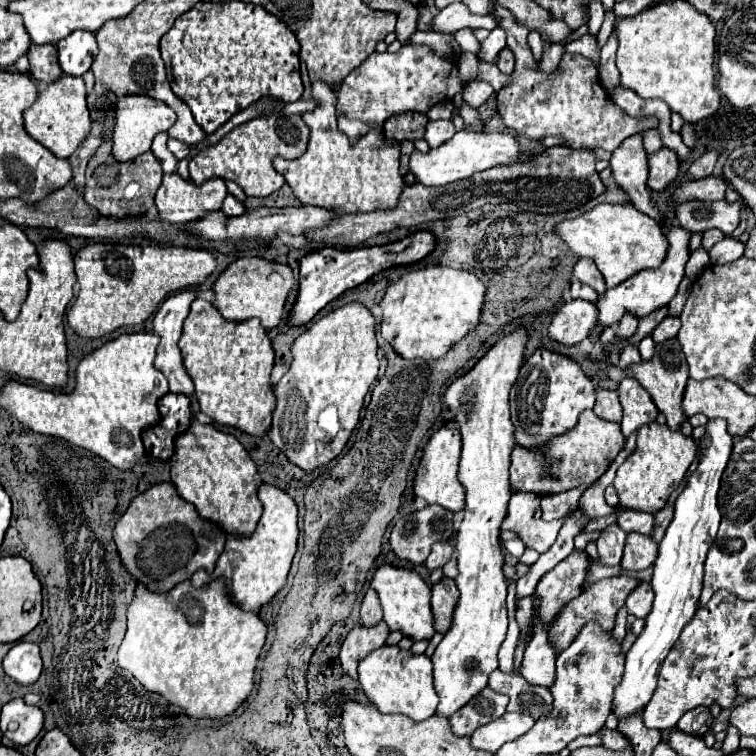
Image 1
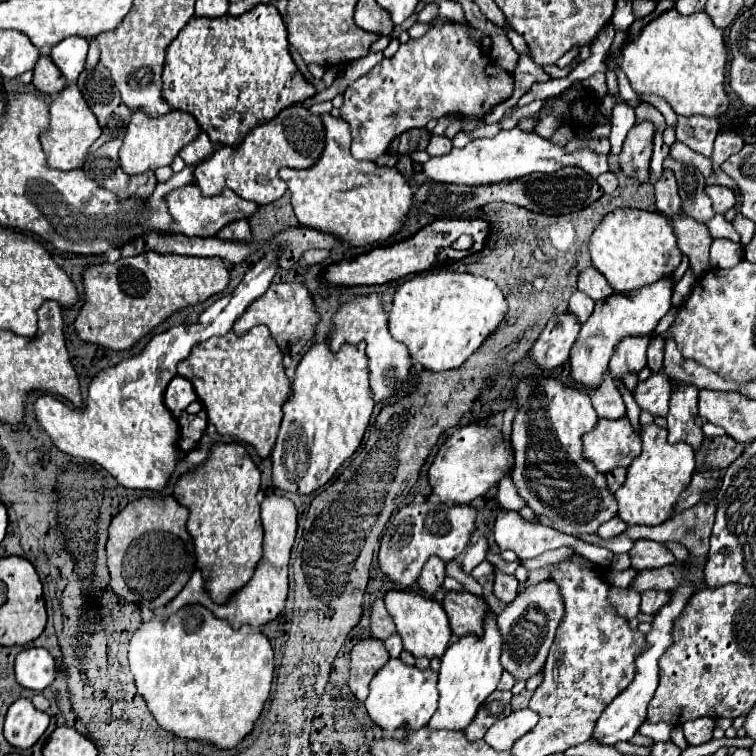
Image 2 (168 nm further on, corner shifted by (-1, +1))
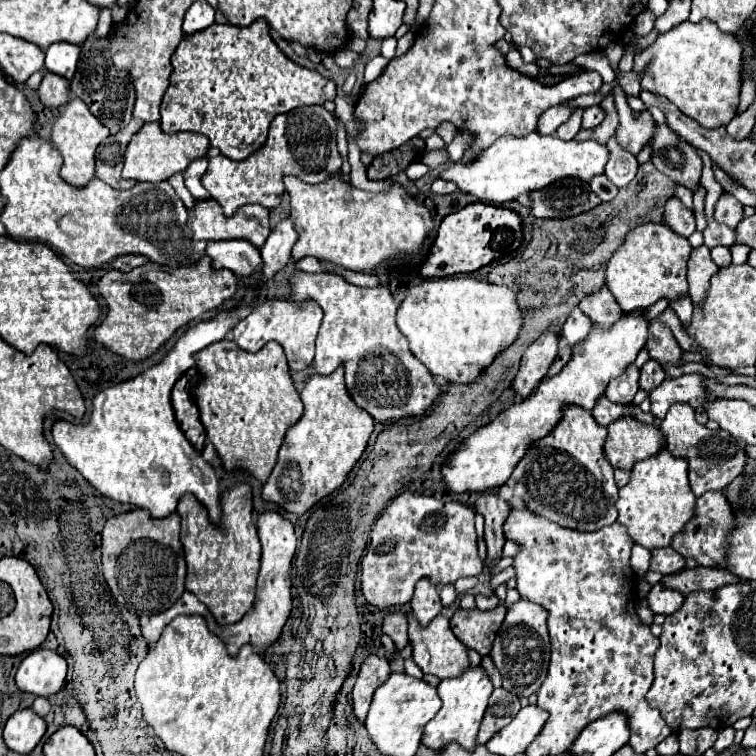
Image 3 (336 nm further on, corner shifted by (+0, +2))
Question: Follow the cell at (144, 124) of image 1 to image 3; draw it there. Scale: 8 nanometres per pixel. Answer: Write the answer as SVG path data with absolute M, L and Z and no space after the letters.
M145 123L141 131L135 133L133 141L125 151L123 179L151 181L151 183L167 181L171 175L183 173L187 169L187 163L191 163L191 159L199 159L207 155L209 155L209 139L205 135L195 135L195 133L167 135L161 131L159 123Z

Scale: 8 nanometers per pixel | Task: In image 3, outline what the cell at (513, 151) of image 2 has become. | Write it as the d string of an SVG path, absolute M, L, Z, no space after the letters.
M529 133L527 137L501 137L489 149L483 151L471 165L453 163L441 171L441 179L453 181L461 191L475 195L483 203L503 205L515 201L519 195L549 187L559 179L581 179L589 183L595 175L603 175L605 163L609 161L607 145L595 141L561 141L555 135Z

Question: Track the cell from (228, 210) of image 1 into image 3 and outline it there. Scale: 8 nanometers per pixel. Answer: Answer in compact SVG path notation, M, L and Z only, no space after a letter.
M245 239L209 241L207 257L211 259L215 269L229 269L235 275L243 275L243 277L249 277L251 273L261 269L259 249Z

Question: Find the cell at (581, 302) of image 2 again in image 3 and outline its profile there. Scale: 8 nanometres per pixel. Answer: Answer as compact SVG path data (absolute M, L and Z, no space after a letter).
M577 307L577 309L571 311L569 319L565 321L561 337L573 347L573 343L581 343L585 339L585 335L589 333L589 329L591 329L591 321L587 321L585 315Z

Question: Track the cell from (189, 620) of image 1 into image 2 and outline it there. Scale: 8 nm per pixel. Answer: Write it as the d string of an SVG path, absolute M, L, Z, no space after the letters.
M188 604L188 608L180 608L180 612L174 612L172 616L164 618L162 614L154 614L148 622L142 622L138 626L138 630L134 632L134 636L130 638L130 648L128 648L128 660L130 660L130 672L134 674L138 692L144 696L148 710L152 712L152 716L158 720L160 728L180 736L180 738L188 738L188 740L204 740L204 742L212 742L220 748L234 748L238 744L238 740L242 740L254 726L268 694L270 694L270 684L274 678L274 654L272 654L272 646L270 640L256 628L242 624L240 628L232 628L226 620L218 620L216 616L212 616L212 612L208 612L208 608L200 606L200 604Z

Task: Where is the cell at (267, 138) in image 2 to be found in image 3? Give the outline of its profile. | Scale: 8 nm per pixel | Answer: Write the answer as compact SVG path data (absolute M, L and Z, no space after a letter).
M321 105L299 107L275 117L269 129L267 143L247 157L245 161L233 161L225 155L209 157L209 167L203 175L203 187L225 211L225 217L233 217L239 207L257 203L273 209L281 203L283 177L295 175L305 183L323 183L341 169L341 153L337 151L337 119Z

